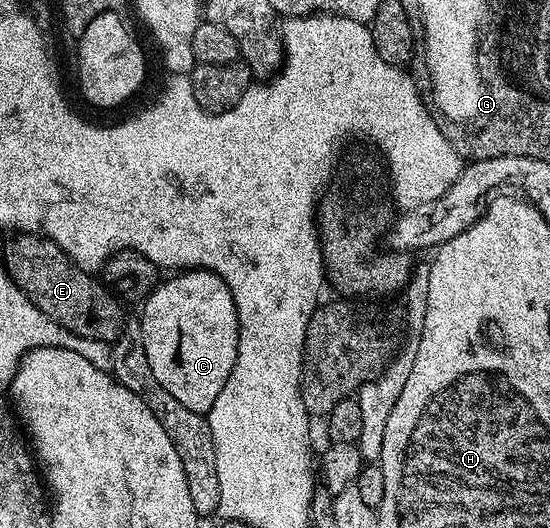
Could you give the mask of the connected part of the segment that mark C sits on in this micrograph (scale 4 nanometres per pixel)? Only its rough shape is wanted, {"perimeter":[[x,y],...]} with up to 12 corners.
{"perimeter":[[211,270],[164,277],[137,325],[153,380],[207,415],[239,321]]}

